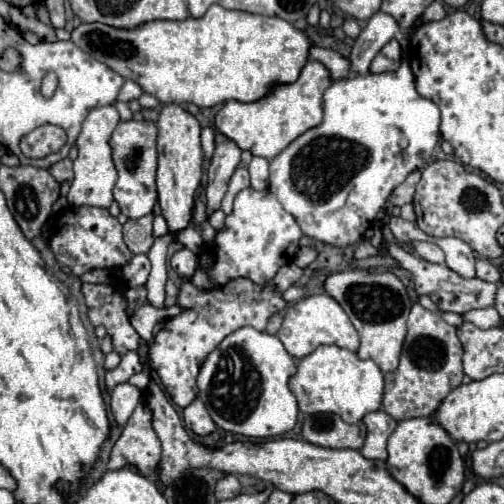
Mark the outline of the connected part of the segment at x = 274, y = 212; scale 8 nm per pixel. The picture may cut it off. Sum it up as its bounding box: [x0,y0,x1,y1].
[211,178,303,284]

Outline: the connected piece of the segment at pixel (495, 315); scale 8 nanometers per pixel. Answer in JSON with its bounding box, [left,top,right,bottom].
[463,306,501,330]

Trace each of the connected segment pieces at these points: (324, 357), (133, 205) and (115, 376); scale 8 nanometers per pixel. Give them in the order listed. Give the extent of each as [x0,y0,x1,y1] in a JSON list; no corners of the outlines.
[[291,346,385,424],[109,120,157,219],[105,352,143,392]]

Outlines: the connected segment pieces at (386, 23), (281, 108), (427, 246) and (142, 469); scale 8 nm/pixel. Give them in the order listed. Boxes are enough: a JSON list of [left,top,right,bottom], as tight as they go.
[[349,10,409,74],[215,60,331,160],[411,242,445,264],[109,396,161,476]]

